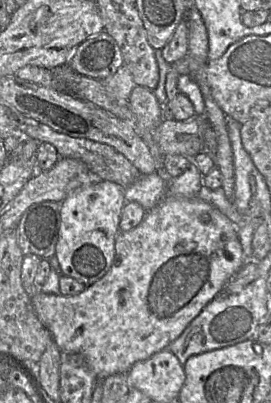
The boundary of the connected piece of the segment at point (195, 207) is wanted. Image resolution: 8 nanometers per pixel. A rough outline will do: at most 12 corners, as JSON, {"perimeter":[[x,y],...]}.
{"perimeter":[[132,89],[168,181],[113,263],[38,319],[98,380],[168,348],[244,265],[233,222],[164,172],[170,117]]}

